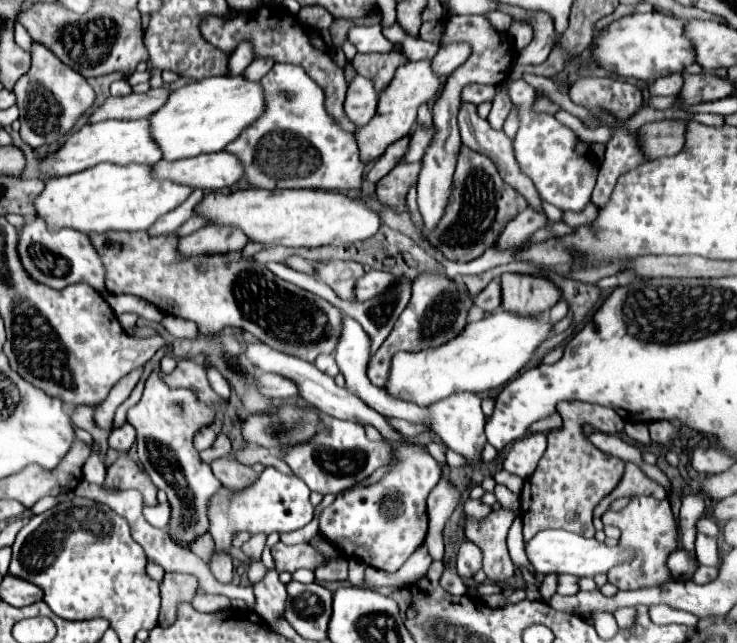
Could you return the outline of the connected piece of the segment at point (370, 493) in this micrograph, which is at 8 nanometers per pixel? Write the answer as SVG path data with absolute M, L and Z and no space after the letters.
M399 446L393 450L389 472L375 484L355 484L339 492L319 518L319 534L329 540L341 556L351 556L367 566L393 572L425 542L427 510L425 500L439 482L441 466L419 446Z

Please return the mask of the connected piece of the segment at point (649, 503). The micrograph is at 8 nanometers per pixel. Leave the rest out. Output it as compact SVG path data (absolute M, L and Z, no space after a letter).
M633 496L631 502L621 508L607 512L603 516L603 524L617 526L621 530L619 546L631 546L635 550L635 558L631 562L623 562L621 566L613 566L607 572L609 582L621 590L633 588L647 588L647 586L661 586L663 582L671 582L671 574L667 572L667 558L679 546L679 526L673 516L669 500L655 500L651 496Z

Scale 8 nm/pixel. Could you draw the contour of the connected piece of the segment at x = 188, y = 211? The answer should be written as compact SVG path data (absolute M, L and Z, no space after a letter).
M195 188L181 206L177 206L175 210L163 214L163 216L147 230L147 234L149 234L149 236L161 236L161 234L169 234L169 232L177 230L185 220L189 220L189 218L193 216L193 208L195 208L195 204L197 204L201 198L203 198L203 190Z

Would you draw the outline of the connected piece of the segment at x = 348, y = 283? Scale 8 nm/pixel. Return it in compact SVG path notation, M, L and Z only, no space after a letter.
M349 260L319 262L319 268L317 268L317 280L323 280L327 286L331 286L331 290L339 298L349 302L355 300L355 284L363 274L365 274L363 266L359 262L349 262Z

